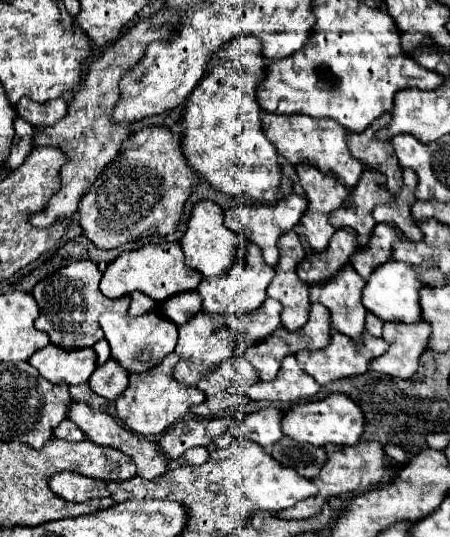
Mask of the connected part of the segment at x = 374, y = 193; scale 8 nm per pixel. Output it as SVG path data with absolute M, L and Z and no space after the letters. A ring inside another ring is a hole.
M367 167L359 183L351 191L347 203L329 215L329 223L335 229L341 229L341 227L355 229L359 235L359 245L363 247L369 243L369 237L375 227L375 221L371 215L373 207L389 201L393 201L393 195L385 189L381 173Z

